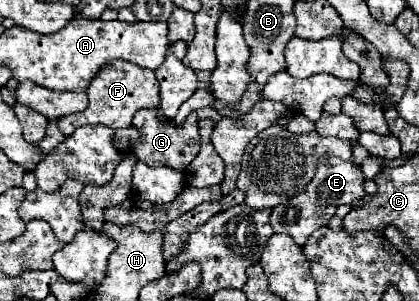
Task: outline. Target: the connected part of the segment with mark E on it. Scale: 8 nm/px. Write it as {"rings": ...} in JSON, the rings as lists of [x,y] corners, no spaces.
{"rings":[[[337,156],[323,158],[321,162],[317,162],[317,170],[315,170],[315,176],[309,182],[309,186],[305,186],[305,190],[301,194],[293,196],[289,202],[273,208],[273,212],[271,212],[273,230],[289,234],[297,246],[303,246],[317,228],[329,224],[329,220],[335,216],[337,206],[351,204],[353,200],[359,200],[366,195],[363,189],[364,181],[365,177],[357,164],[345,162]]]}

